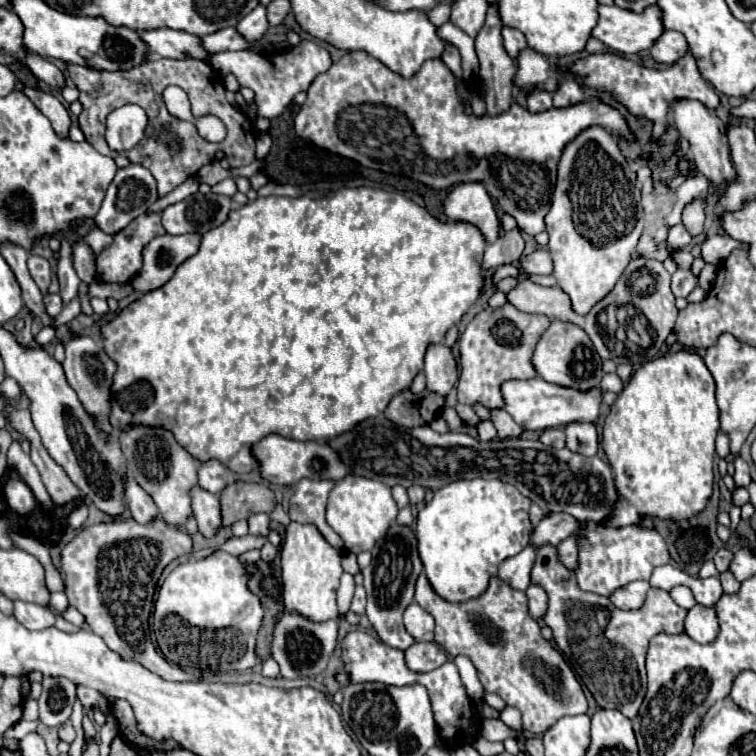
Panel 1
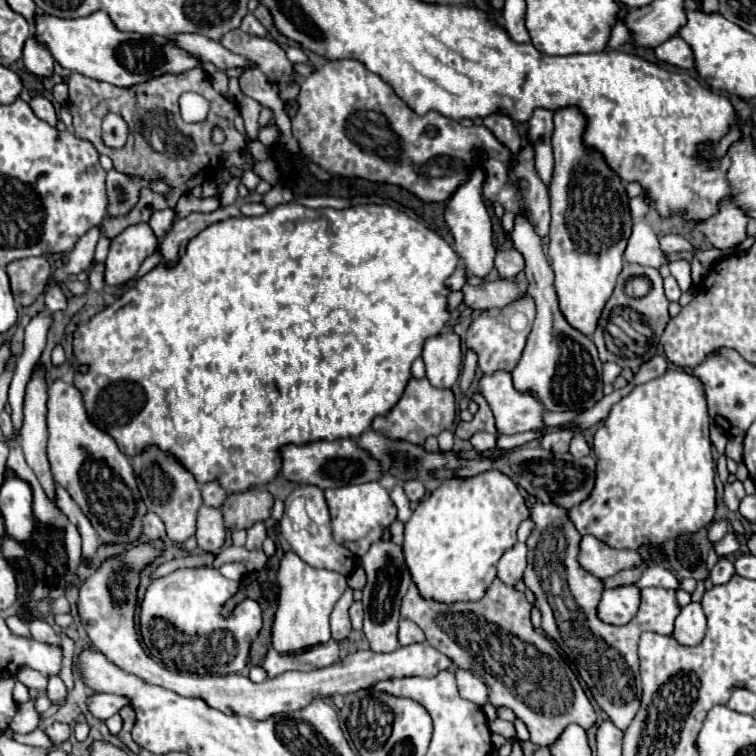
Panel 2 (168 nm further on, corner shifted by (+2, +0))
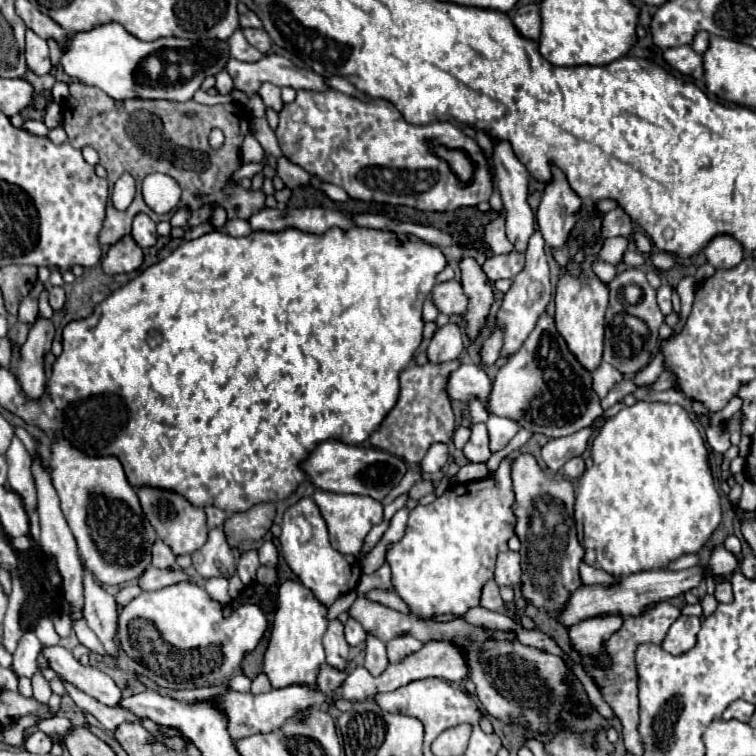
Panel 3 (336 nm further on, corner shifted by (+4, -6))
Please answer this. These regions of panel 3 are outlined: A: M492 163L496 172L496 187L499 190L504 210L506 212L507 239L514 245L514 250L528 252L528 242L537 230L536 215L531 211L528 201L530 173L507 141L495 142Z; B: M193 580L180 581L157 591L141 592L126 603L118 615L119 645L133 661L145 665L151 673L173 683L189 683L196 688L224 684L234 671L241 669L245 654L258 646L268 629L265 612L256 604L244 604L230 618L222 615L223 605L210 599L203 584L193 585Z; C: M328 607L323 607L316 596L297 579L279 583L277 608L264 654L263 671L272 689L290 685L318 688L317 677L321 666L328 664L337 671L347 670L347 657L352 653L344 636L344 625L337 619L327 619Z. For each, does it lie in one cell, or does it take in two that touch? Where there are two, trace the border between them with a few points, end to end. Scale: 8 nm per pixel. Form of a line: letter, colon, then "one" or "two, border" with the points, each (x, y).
A: one
B: one
C: two, border (329, 620), (321, 640), (326, 663)

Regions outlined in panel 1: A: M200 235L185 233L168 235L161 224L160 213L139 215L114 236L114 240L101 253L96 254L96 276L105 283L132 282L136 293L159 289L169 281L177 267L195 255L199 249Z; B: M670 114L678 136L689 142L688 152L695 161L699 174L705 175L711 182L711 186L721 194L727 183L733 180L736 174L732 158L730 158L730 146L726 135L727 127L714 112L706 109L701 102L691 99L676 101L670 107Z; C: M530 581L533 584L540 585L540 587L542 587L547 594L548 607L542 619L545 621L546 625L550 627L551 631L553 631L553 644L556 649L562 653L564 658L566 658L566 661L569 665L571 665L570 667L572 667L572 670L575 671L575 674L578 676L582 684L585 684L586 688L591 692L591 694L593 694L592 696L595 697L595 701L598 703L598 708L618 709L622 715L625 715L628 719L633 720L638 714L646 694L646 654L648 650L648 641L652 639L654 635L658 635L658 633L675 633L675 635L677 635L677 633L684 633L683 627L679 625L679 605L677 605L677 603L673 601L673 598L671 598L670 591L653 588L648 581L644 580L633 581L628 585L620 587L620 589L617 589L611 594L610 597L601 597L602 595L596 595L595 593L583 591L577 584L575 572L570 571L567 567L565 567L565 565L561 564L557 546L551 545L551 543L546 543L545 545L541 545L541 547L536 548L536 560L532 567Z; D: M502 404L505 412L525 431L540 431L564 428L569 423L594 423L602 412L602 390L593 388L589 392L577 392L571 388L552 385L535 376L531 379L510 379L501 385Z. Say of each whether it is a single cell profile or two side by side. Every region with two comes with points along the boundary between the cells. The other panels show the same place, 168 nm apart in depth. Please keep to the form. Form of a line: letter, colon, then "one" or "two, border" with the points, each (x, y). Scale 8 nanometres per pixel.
A: two, border (165, 234), (155, 236), (144, 247), (141, 253), (142, 263), (132, 281)
B: one
C: two, border (651, 585), (646, 593), (644, 602), (635, 609), (622, 610), (617, 608), (608, 597)
D: one

